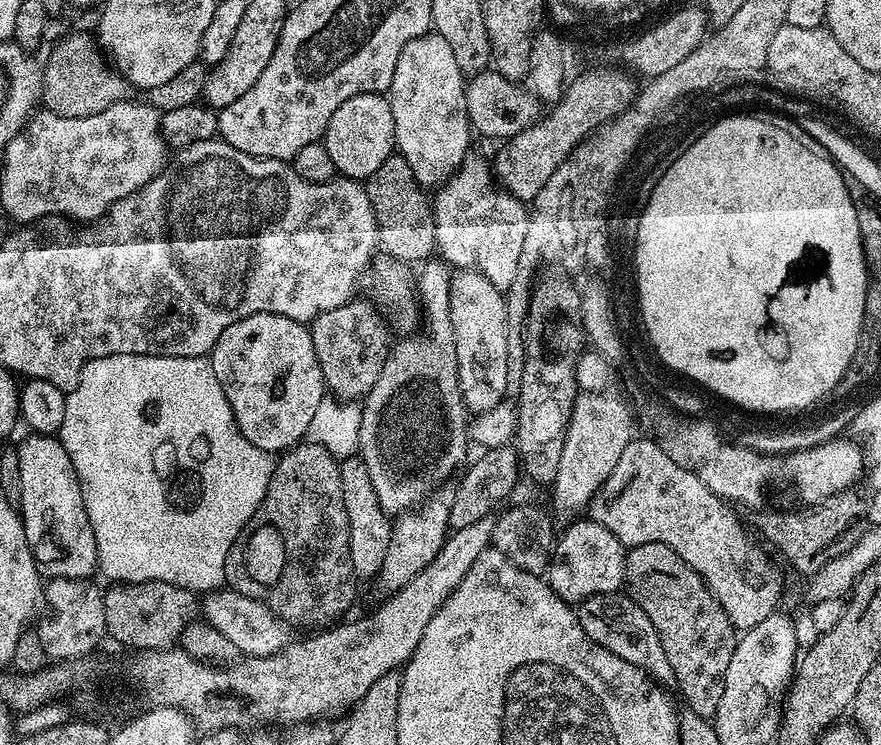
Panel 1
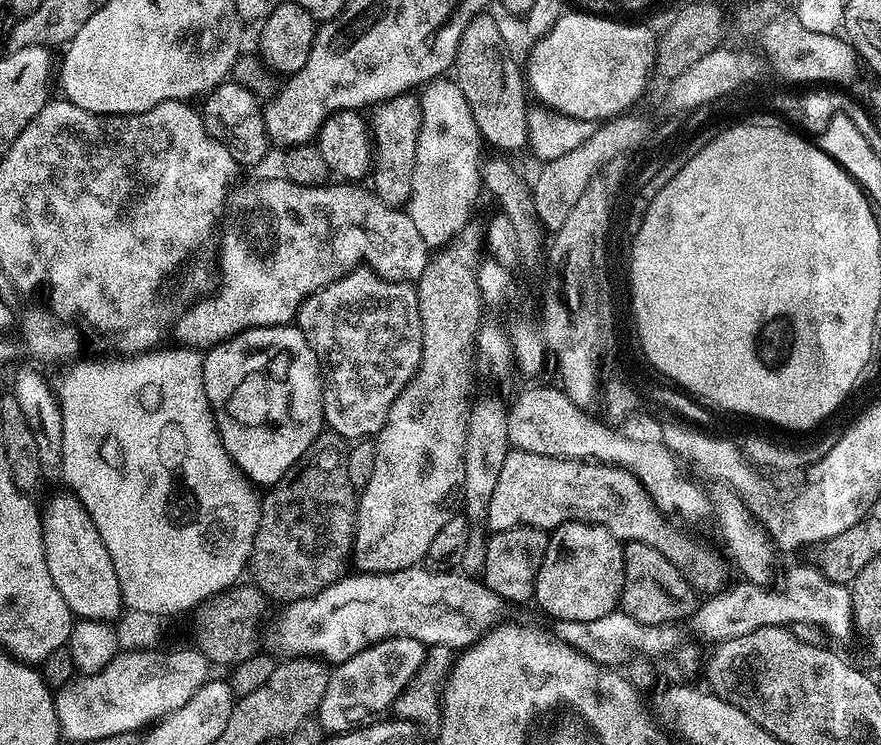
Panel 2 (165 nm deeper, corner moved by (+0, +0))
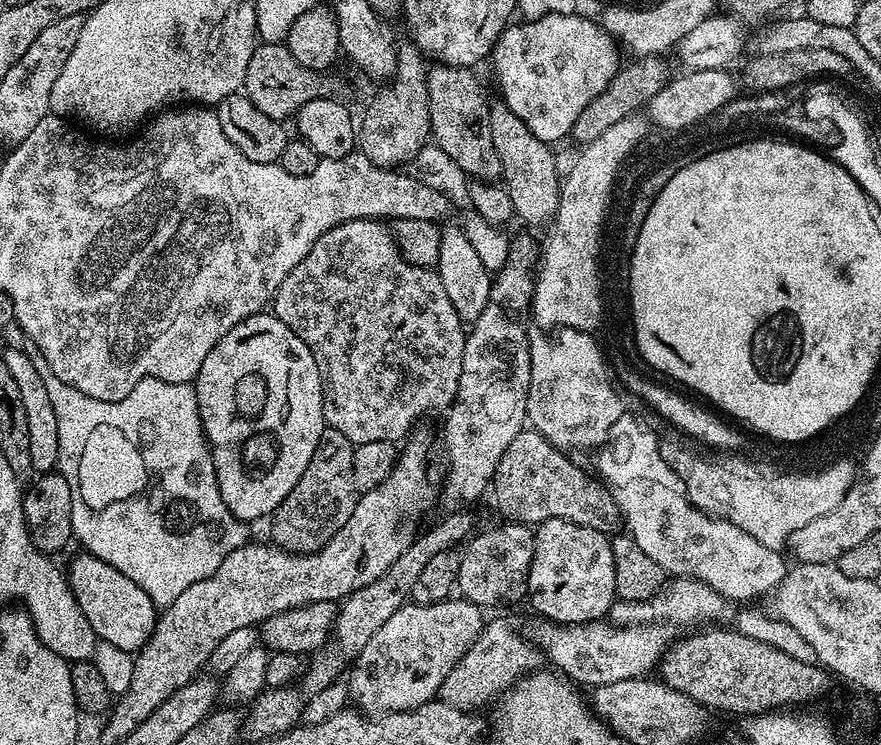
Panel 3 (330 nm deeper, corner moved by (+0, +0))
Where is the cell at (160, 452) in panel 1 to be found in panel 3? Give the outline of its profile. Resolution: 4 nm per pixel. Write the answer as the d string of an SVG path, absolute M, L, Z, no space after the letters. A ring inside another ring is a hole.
M148 376L142 382L138 382L138 386L134 386L134 390L130 390L130 394L126 394L126 398L122 398L118 402L95 400L82 394L82 390L74 390L68 384L65 388L60 388L60 392L56 392L56 384L52 384L52 388L46 388L46 390L49 392L50 402L54 406L54 415L58 417L58 458L60 459L58 471L61 476L66 478L66 482L70 486L73 537L77 541L80 539L84 543L81 545L93 556L102 558L102 562L110 562L110 566L114 566L114 570L122 570L122 574L126 574L126 578L130 578L130 582L142 586L142 590L156 603L157 609L167 608L174 602L174 598L178 598L178 594L182 594L196 582L210 578L222 566L222 562L227 556L234 554L243 544L249 543L249 525L237 518L228 509L226 502L222 502L222 494L216 481L216 471L212 461L212 450L208 447L208 440L204 436L196 389L192 384L162 382Z

